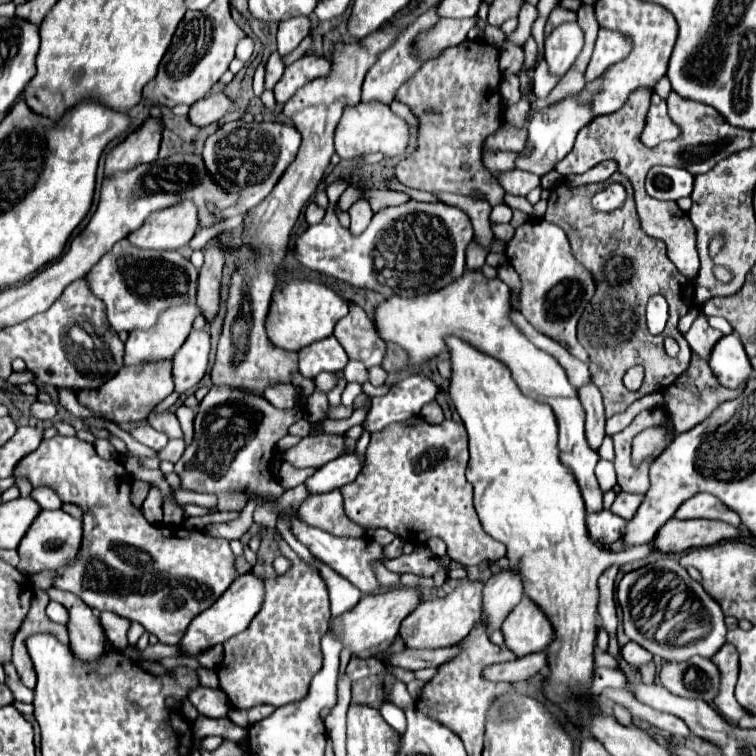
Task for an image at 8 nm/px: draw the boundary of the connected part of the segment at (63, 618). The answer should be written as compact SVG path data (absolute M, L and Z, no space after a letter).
M49 602L49 618L53 622L59 622L59 624L67 624L69 622L69 612L65 606L61 606L59 602Z

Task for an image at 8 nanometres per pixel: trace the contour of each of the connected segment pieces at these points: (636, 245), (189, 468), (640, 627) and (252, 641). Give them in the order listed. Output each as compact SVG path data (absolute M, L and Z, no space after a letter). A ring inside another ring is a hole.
M615 172L609 180L601 184L585 184L571 188L565 180L559 180L551 186L549 206L545 212L545 220L557 224L565 230L573 256L591 272L595 282L595 296L587 304L585 312L577 324L577 340L589 354L589 372L593 384L601 390L605 416L625 412L635 400L651 392L663 392L669 384L683 374L691 360L691 348L683 334L677 328L681 316L685 316L693 304L691 282L685 278L673 262L667 258L665 244L661 240L647 236L635 212L633 188L631 182ZM611 182L621 182L627 188L627 200L621 208L613 212L597 212L591 206L591 198L607 188ZM655 294L661 294L669 304L669 320L663 334L653 336L647 332L645 324L645 306L647 300ZM671 336L679 344L679 356L669 358L663 350L663 340ZM631 366L643 366L645 378L637 392L631 392L623 386L623 374Z
M213 386L209 394L201 400L199 412L195 416L195 434L189 448L185 448L181 460L175 464L175 474L181 478L181 488L189 492L215 492L219 494L219 508L221 510L241 510L245 506L247 494L265 492L271 497L278 497L286 489L281 488L275 476L269 470L269 462L275 454L275 444L283 438L289 426L301 418L297 410L279 410L269 404L265 398L249 396L245 392L237 392L233 388L217 388Z
M657 560L651 566L625 574L617 586L617 600L623 608L623 626L629 640L637 642L657 658L669 662L685 662L691 656L713 658L725 644L727 628L721 606L677 560ZM667 594L677 594L673 600L685 600L681 610L671 610Z
M285 542L281 544L283 556L291 562L291 568L277 578L265 578L265 600L249 628L245 632L233 636L229 642L225 642L225 658L223 666L227 668L225 676L219 676L221 690L227 694L229 704L237 710L247 710L259 704L273 704L273 706L283 706L289 702L303 700L305 694L309 692L311 678L317 674L321 668L321 636L323 630L329 628L329 592L327 584L321 578L321 574L309 566L305 560L301 560Z

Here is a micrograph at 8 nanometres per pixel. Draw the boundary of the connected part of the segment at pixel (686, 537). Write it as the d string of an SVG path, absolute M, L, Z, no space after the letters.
M671 518L655 536L653 544L661 552L683 552L689 548L713 546L721 540L739 538L739 528L721 520L677 520Z

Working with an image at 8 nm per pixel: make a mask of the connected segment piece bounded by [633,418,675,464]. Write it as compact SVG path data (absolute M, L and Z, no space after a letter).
M667 418L667 426L661 428L649 428L647 432L637 434L633 440L633 462L641 464L647 456L659 456L667 444L673 440L673 430L671 430L671 420Z

